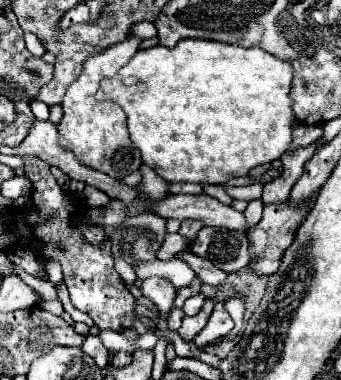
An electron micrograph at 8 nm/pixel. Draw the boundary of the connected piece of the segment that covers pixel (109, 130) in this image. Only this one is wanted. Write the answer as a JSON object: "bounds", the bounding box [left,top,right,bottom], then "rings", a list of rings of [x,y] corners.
{"bounds":[58,35,142,179],"rings":[[[130,35],[126,41],[110,45],[108,49],[88,57],[84,61],[80,77],[70,83],[70,87],[64,95],[64,101],[62,101],[64,117],[58,123],[62,147],[70,149],[84,165],[88,165],[92,169],[100,169],[116,179],[126,177],[132,171],[138,171],[138,167],[142,163],[140,151],[128,137],[126,113],[120,109],[120,105],[116,101],[97,101],[94,93],[100,87],[100,81],[104,77],[116,77],[120,67],[124,67],[132,59],[132,55],[138,51],[140,43],[142,43],[140,37]]]}

